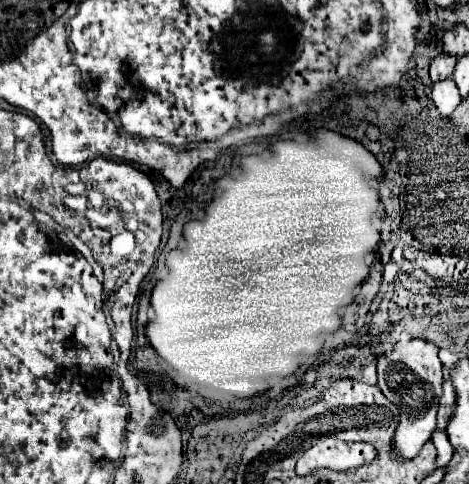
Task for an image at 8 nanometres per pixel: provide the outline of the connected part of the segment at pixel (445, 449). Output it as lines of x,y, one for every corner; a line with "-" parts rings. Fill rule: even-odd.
435,430
435,434
431,436
431,440
435,442
435,448
437,448
437,468
443,468
449,460
451,460
451,454
453,454
453,448
447,440
447,434
441,430

